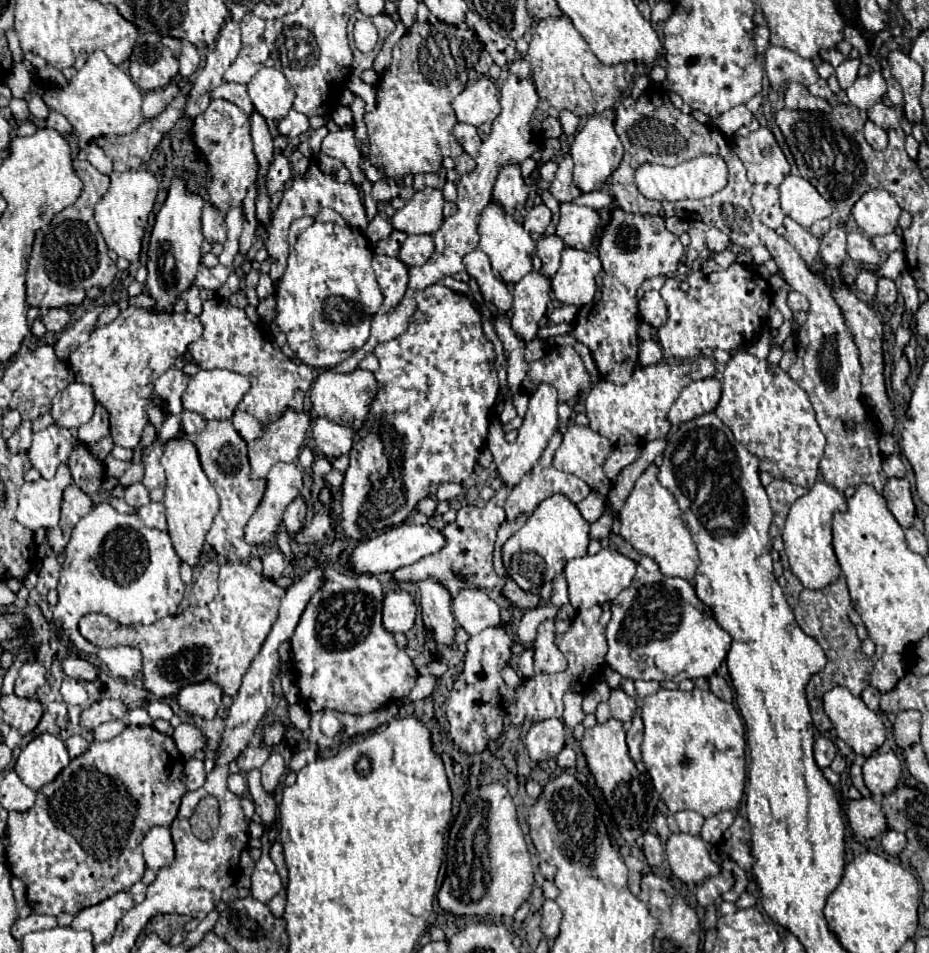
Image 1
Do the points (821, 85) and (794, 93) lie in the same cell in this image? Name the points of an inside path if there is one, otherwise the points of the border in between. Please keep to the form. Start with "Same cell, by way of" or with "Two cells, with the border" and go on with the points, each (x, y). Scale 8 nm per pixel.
Two cells, with the border (808, 87), (809, 92), (813, 96), (818, 96), (824, 98), (825, 100), (831, 101)

